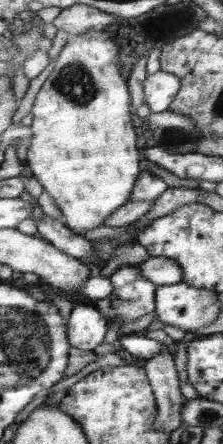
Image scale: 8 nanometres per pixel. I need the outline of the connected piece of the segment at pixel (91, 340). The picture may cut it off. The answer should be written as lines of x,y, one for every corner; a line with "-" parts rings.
79,304
72,308
67,320
67,332
71,346
79,350
91,350
105,342
107,320
105,315
97,312
93,306

